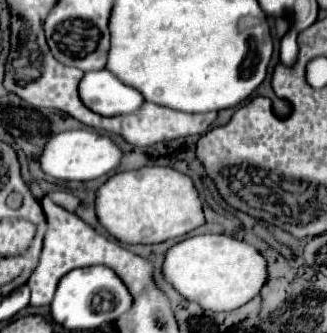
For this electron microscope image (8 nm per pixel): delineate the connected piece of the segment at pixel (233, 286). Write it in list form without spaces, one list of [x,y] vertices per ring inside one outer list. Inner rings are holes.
[[[223,233],[187,237],[167,249],[163,279],[187,301],[193,301],[209,311],[233,311],[251,301],[267,279],[265,257],[249,243]]]

